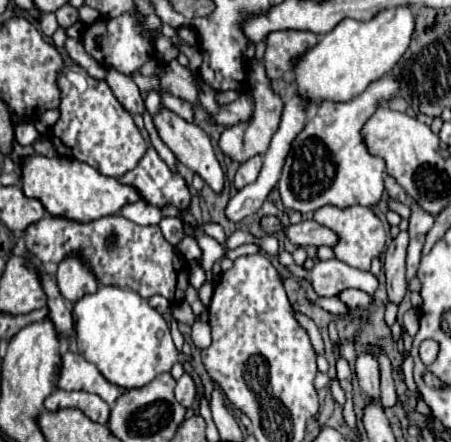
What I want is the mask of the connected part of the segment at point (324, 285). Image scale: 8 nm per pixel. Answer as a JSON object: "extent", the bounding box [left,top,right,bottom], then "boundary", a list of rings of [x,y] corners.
{"extent":[277,251,377,297],"boundary":[[[279,251],[277,259],[283,267],[289,269],[291,275],[309,281],[319,297],[337,297],[345,289],[359,289],[373,295],[377,289],[377,277],[373,273],[349,267],[339,259],[317,261],[313,269],[297,265],[293,261],[293,255],[287,251]]]}

